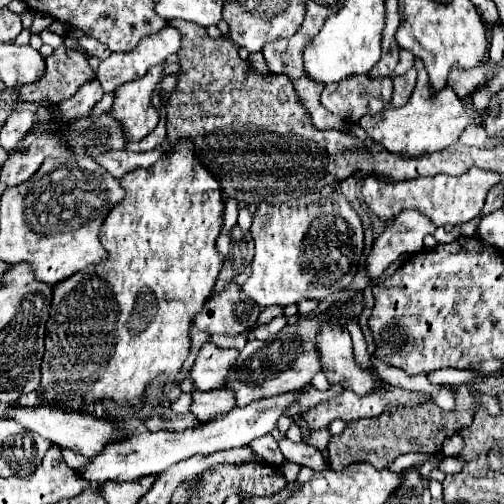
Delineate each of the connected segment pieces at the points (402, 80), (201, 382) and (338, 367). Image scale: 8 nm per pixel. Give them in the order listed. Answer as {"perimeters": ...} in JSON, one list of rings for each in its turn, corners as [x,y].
{"perimeters":[[[[411,68],[407,74],[397,76],[393,80],[393,98],[389,102],[391,108],[399,108],[409,100],[411,92],[413,92],[413,86],[415,86],[415,78],[417,78],[417,72],[415,72],[415,68]]],[[[207,342],[191,370],[191,378],[195,380],[197,390],[209,392],[209,390],[221,390],[227,388],[229,374],[233,372],[233,362],[237,360],[237,350],[221,348],[211,342]]],[[[325,324],[317,336],[317,348],[329,384],[341,384],[343,388],[351,388],[355,394],[369,394],[369,390],[381,382],[381,376],[375,370],[357,366],[353,342],[347,330]]]]}

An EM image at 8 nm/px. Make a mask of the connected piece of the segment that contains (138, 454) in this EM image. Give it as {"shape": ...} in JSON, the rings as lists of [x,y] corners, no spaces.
{"shape":[[[303,388],[295,390],[295,392],[283,392],[283,394],[277,394],[271,398],[263,398],[263,400],[251,402],[247,406],[237,406],[229,414],[217,416],[215,420],[209,420],[195,430],[183,430],[183,432],[145,430],[145,432],[133,434],[131,438],[125,438],[121,442],[111,442],[109,446],[105,446],[105,450],[101,450],[101,454],[97,454],[97,458],[91,458],[79,470],[79,474],[87,482],[99,482],[99,484],[103,484],[107,480],[137,480],[137,478],[143,478],[149,474],[161,474],[171,464],[191,458],[195,454],[211,454],[217,450],[247,446],[251,440],[269,434],[277,426],[277,420],[283,416],[283,410],[293,406],[297,402],[297,398],[301,396],[301,392],[303,392]]]}

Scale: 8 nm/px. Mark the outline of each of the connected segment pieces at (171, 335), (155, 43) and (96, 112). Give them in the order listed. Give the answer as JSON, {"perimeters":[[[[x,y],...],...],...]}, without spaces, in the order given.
{"perimeters":[[[[179,142],[151,168],[139,168],[121,178],[125,200],[109,212],[99,234],[103,248],[109,252],[107,262],[85,268],[55,286],[39,382],[45,406],[85,412],[87,406],[109,398],[119,406],[139,410],[145,404],[145,390],[155,378],[167,376],[173,380],[181,374],[181,366],[191,352],[189,330],[193,318],[213,294],[223,266],[223,256],[215,250],[223,224],[221,188],[211,172],[193,158],[191,148],[189,142]]],[[[165,26],[157,34],[143,38],[137,48],[131,52],[111,54],[99,66],[99,82],[105,92],[113,92],[121,84],[129,80],[137,80],[147,74],[147,70],[155,64],[167,60],[167,56],[175,54],[181,46],[181,32],[177,28]]],[[[107,93],[103,98],[94,106],[92,110],[93,116],[100,116],[104,111],[110,110],[114,102],[114,93]]]]}

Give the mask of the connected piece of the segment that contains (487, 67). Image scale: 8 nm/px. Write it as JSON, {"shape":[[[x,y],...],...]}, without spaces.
{"shape":[[[485,62],[485,64],[473,68],[473,70],[469,70],[469,72],[453,68],[451,74],[449,74],[449,82],[447,82],[447,84],[455,90],[455,94],[457,94],[459,98],[465,98],[467,94],[471,94],[471,92],[475,92],[479,86],[483,86],[483,82],[485,82],[485,78],[487,78],[489,74],[497,74],[497,72],[501,72],[501,68],[503,68],[501,62]]]}

